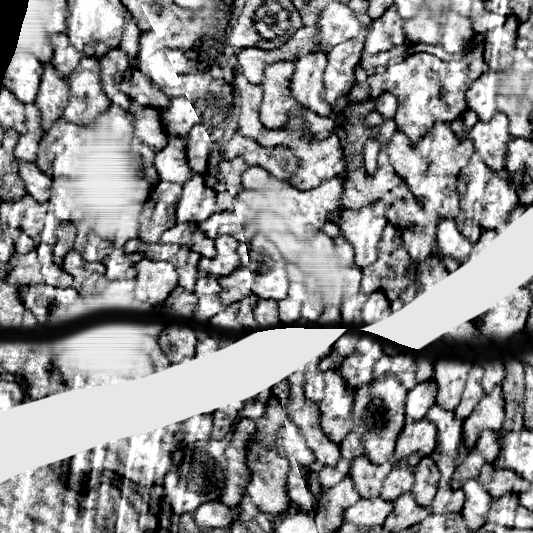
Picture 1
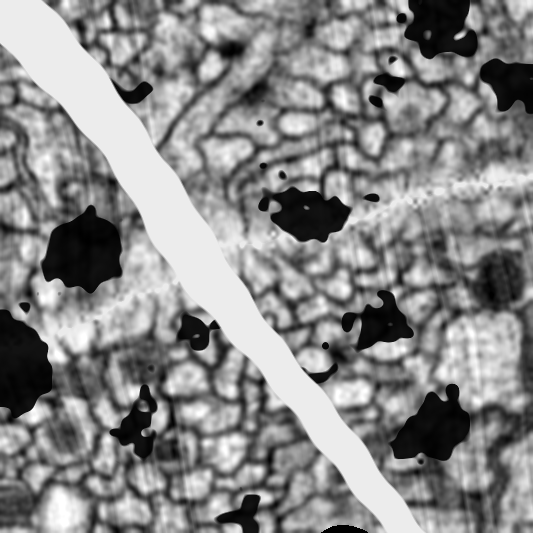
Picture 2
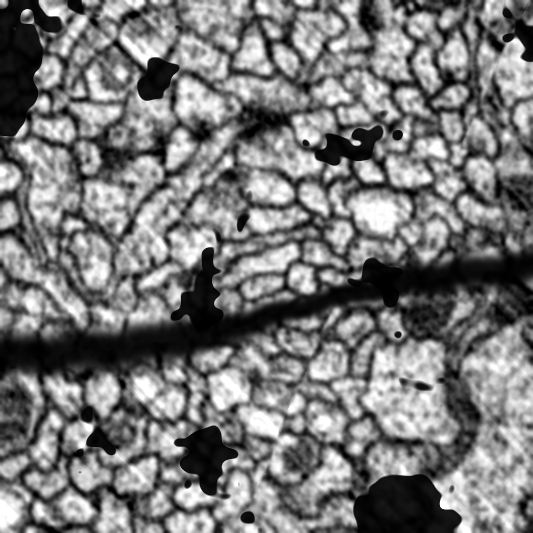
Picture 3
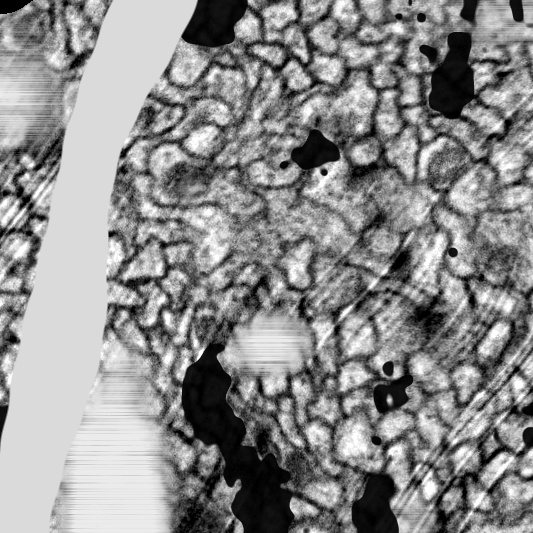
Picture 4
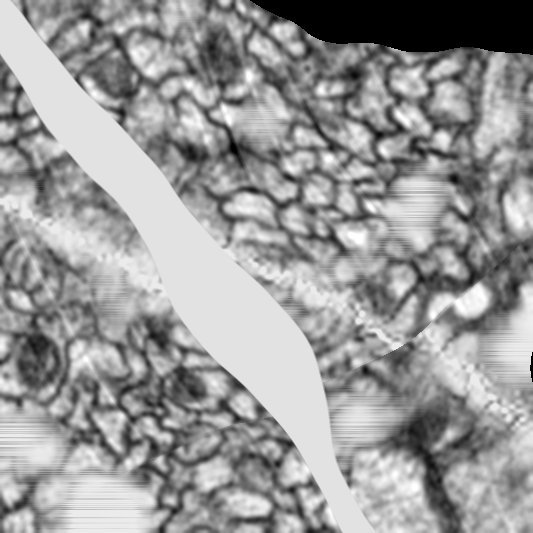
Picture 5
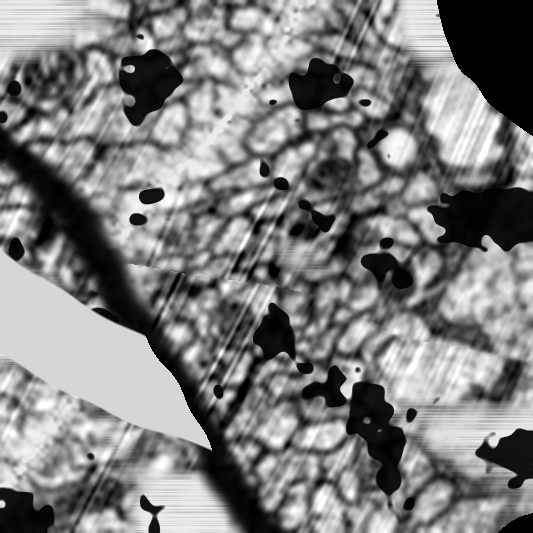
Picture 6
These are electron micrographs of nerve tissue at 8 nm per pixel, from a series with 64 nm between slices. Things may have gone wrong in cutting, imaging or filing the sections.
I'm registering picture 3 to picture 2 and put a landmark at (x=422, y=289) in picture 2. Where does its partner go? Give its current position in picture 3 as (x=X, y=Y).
(x=355, y=313)

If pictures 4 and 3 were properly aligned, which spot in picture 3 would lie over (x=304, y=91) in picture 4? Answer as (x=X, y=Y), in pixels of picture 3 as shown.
(x=20, y=211)

